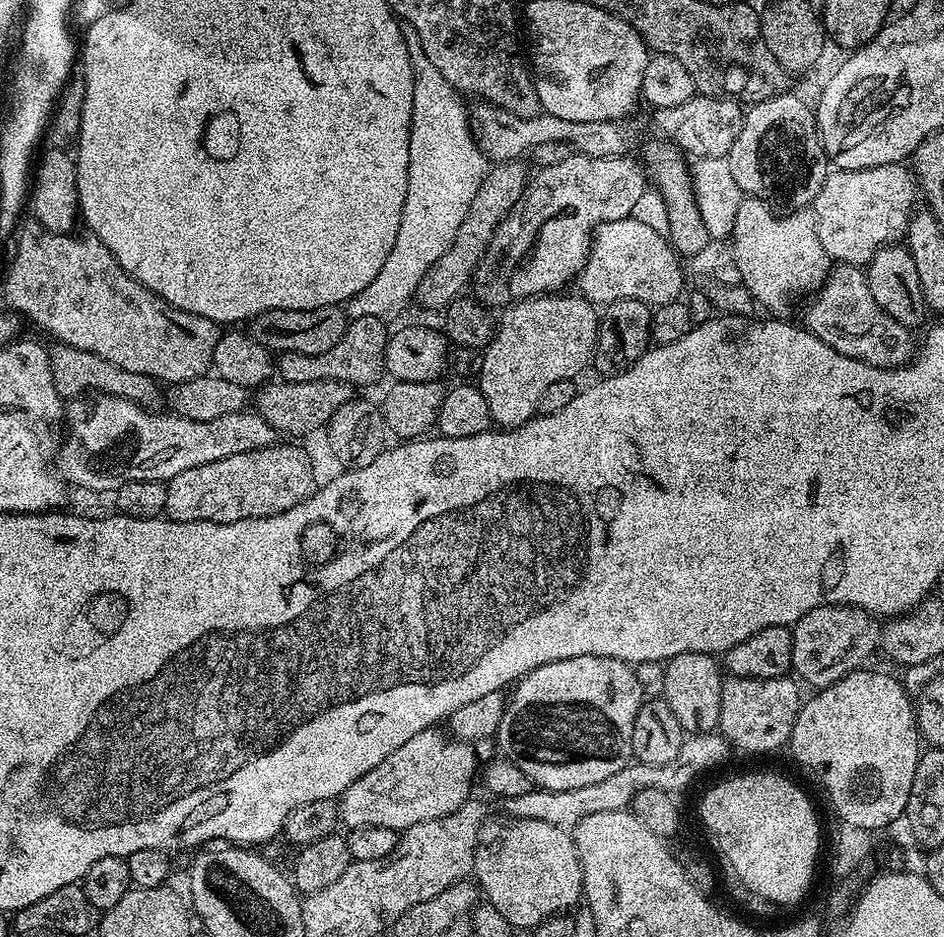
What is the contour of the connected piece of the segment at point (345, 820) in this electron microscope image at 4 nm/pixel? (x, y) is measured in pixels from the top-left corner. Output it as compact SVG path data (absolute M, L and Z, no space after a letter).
M433 726L414 734L403 746L398 746L394 754L382 758L370 774L362 774L358 782L354 782L344 791L338 800L338 820L345 829L361 828L362 826L386 826L403 830L418 822L430 822L434 818L446 818L446 814L454 814L462 805L467 804L472 792L472 779L477 779L476 752L471 743L448 738L444 744L445 733Z

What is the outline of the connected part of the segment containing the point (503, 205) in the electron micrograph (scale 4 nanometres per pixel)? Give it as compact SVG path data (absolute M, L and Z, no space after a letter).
M519 158L506 160L489 167L482 186L478 186L478 194L474 194L474 202L470 202L467 218L462 222L462 226L458 226L458 234L454 238L454 242L446 250L446 254L442 254L442 258L438 258L438 262L429 270L426 278L422 278L414 297L417 305L420 303L424 308L443 310L447 308L451 300L457 299L463 293L460 291L467 284L469 287L490 238L498 230L498 226L506 218L506 214L510 214L510 210L518 202L518 198L522 198L524 188L530 179L530 171L528 172L524 162Z

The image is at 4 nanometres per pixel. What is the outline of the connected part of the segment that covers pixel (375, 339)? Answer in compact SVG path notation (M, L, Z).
M358 318L351 321L346 330L346 334L342 334L342 338L338 338L338 342L334 346L330 346L330 350L326 350L326 354L298 354L297 352L281 352L278 356L278 376L285 384L290 382L318 382L319 380L341 380L353 386L359 384L372 384L379 376L385 375L384 359L386 358L386 346L390 328L387 323L378 318Z

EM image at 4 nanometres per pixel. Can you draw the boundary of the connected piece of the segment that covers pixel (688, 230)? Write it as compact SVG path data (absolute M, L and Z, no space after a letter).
M655 142L644 148L642 163L651 187L659 192L668 207L668 231L670 243L681 257L696 256L710 243L706 230L706 222L702 222L702 214L698 210L696 192L692 189L692 173L690 164L679 148L671 142Z

